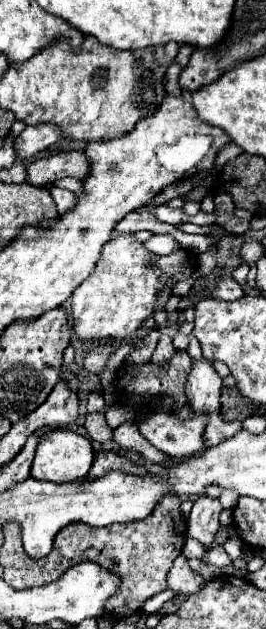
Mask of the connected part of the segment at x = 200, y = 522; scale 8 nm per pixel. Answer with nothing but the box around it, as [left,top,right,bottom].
[188,495,222,549]

